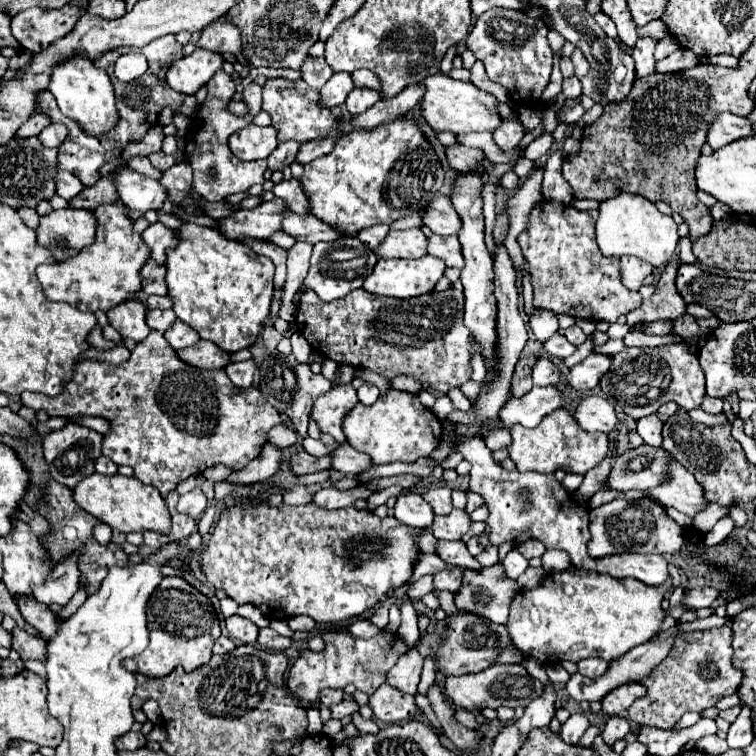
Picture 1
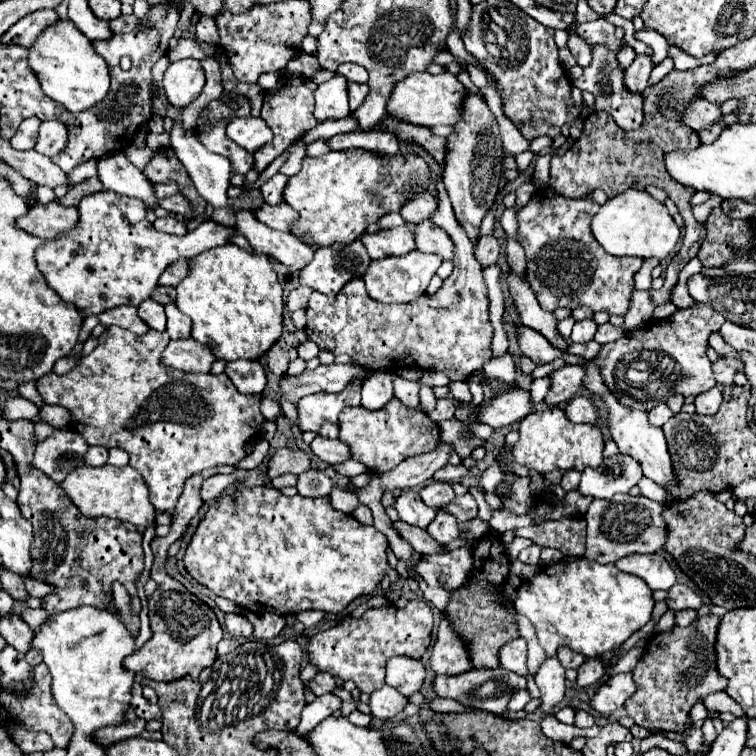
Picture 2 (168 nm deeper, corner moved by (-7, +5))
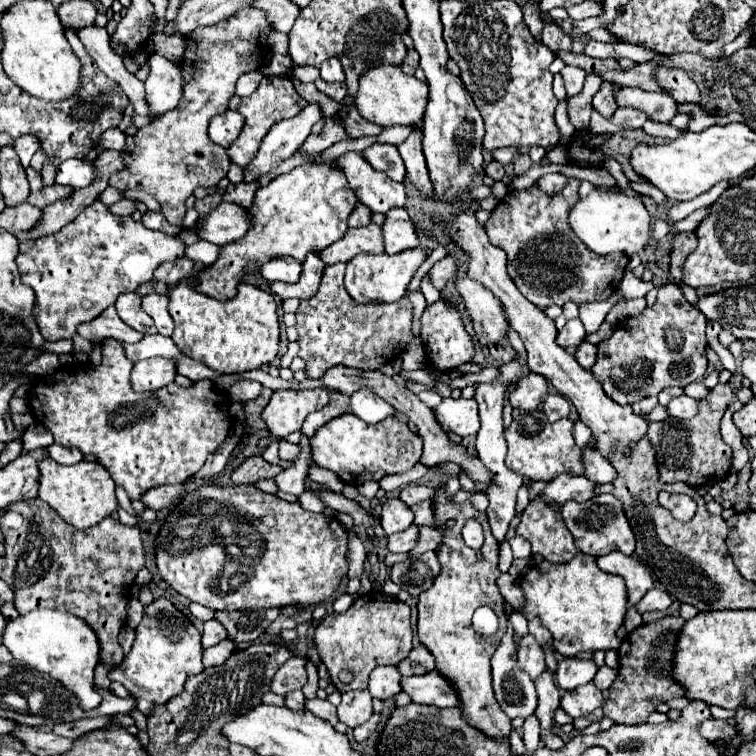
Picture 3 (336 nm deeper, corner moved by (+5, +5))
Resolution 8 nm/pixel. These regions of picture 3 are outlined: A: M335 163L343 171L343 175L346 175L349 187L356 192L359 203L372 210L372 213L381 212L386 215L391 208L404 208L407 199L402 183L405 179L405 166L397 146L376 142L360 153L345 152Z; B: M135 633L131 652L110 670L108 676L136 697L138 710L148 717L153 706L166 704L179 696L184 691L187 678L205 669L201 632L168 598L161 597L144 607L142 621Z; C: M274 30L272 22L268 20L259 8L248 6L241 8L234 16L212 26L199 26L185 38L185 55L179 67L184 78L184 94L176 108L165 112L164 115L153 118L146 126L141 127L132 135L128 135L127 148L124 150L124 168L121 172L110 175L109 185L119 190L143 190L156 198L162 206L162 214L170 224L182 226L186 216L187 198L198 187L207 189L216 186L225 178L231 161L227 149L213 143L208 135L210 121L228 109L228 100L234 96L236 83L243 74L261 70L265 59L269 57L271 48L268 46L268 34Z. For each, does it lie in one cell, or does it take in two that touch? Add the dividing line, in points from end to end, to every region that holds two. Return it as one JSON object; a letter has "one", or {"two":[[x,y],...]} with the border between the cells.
{"A":{"two":[[360,153],[375,169],[383,171],[395,181],[401,182]]},"B":"one","C":"one"}

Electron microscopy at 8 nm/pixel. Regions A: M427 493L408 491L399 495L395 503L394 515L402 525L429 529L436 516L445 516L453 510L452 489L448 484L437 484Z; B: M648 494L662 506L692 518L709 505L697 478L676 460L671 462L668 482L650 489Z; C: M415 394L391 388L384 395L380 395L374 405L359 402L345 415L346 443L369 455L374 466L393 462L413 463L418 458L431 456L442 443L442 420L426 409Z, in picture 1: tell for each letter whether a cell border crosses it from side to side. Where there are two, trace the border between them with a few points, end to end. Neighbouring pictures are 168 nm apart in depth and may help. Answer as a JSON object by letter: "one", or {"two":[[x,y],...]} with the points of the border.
{"A":{"two":[[421,491],[422,498],[436,515]]},"B":"one","C":"one"}

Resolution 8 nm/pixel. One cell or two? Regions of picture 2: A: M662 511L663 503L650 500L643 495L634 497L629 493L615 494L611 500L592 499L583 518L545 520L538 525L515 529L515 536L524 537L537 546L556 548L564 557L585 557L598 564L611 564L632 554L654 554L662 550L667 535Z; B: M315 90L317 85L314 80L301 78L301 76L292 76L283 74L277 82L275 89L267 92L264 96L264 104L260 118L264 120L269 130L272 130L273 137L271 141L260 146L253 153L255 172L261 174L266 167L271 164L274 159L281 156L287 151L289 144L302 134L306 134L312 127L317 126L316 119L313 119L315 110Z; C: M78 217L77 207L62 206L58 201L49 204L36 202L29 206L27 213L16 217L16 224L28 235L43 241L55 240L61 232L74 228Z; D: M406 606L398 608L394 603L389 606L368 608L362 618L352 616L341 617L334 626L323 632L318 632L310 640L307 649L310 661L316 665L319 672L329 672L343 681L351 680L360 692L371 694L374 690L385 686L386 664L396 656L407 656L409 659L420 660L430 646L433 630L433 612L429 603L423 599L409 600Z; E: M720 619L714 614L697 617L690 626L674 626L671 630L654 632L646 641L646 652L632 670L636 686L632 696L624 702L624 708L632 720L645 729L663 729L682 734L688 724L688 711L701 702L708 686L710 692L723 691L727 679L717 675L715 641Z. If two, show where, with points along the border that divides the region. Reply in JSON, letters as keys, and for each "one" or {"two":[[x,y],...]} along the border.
{"A":{"two":[[583,518],[586,524],[584,556]]},"B":"one","C":"one","D":"one","E":"one"}

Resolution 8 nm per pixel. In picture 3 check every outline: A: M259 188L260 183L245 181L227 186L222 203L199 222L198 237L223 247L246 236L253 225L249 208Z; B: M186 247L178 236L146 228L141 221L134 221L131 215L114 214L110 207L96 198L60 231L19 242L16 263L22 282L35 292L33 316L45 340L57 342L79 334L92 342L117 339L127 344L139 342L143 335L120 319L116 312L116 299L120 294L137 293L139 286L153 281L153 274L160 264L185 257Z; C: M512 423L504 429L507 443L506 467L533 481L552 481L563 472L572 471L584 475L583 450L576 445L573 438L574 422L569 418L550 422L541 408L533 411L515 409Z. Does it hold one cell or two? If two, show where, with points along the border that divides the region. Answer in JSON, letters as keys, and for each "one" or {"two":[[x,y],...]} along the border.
{"A":{"two":[[223,201],[238,203],[248,209]]},"B":{"two":[[114,305],[111,304],[106,307],[93,319],[82,322],[76,329],[77,333]]},"C":"one"}

